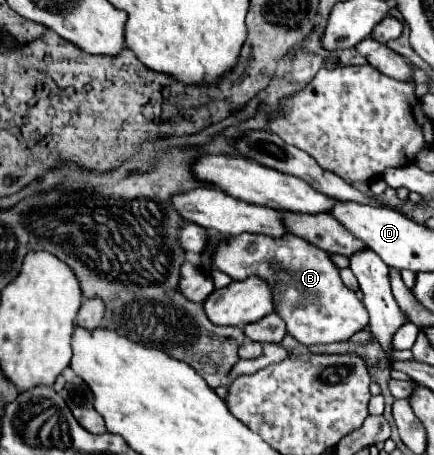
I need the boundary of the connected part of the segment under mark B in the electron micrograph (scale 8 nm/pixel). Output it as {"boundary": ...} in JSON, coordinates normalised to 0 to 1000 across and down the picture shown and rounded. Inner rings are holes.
{"boundary":[[[553,514],[502,541],[493,585],[535,615],[567,615],[581,602],[604,607],[631,637],[636,686],[654,699],[664,734],[696,756],[806,747],[811,734],[848,716],[843,677],[820,646],[793,629],[760,563],[677,514],[659,514],[645,527],[608,514]]]}

